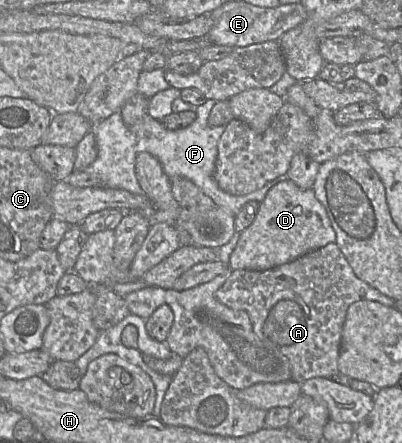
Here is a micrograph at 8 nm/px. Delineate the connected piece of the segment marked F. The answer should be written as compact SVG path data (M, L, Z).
M207 99L206 102L195 107L195 120L181 130L168 130L161 121L155 120L149 114L143 121L130 130L124 123L119 112L112 114L107 119L93 125L92 132L97 144L97 158L85 168L83 172L96 176L101 187L123 189L132 194L146 195L140 186L136 171L136 155L140 152L148 152L161 163L165 174L171 180L173 177L183 177L192 181L201 191L209 196L214 203L236 216L242 207L250 201L260 201L277 181L288 180L287 173L268 182L261 189L250 194L236 196L223 191L215 180L215 163L218 154L218 142L224 133L226 126L211 127L208 118L217 101Z

